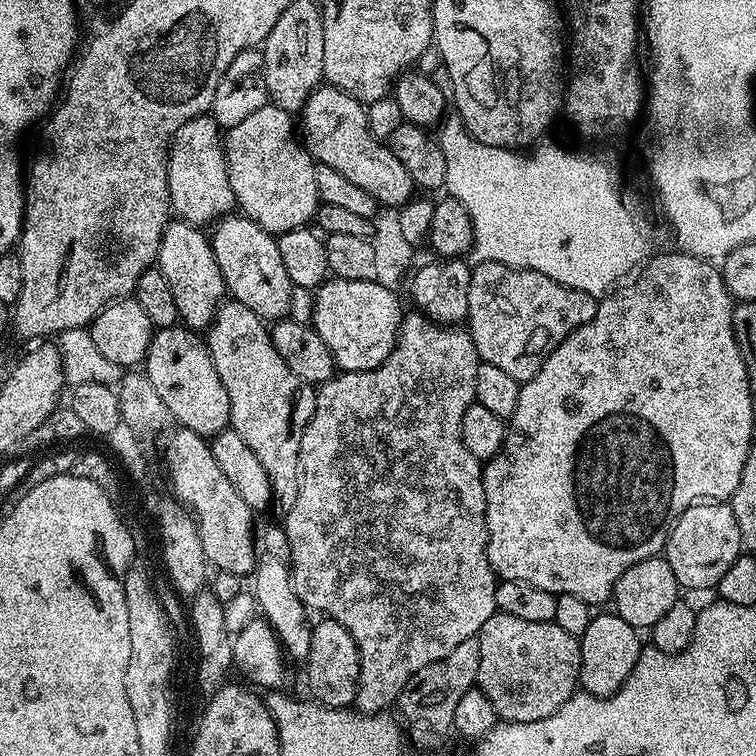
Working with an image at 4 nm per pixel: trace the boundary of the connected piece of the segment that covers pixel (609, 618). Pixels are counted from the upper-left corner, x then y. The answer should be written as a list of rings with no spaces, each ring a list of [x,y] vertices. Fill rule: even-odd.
[[[608,610],[593,615],[586,634],[578,637],[580,641],[580,683],[579,687],[589,696],[613,696],[630,678],[634,666],[640,657],[641,633],[624,619]]]

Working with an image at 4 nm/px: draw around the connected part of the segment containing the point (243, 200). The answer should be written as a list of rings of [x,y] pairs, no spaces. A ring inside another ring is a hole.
[[[269,102],[238,122],[238,126],[227,129],[223,137],[236,208],[277,238],[283,232],[311,225],[320,204],[314,182],[316,164],[298,139],[297,129],[292,129],[292,120],[289,112]]]

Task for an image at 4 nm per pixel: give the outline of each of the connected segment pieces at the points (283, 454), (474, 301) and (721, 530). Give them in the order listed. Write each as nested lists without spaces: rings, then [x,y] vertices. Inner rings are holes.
[[[225,299],[206,329],[206,343],[214,370],[218,370],[230,398],[231,428],[262,462],[262,470],[270,478],[273,501],[284,510],[294,506],[300,481],[300,443],[316,409],[316,388],[286,366],[282,354],[274,350],[269,325],[242,302]]]
[[[479,261],[472,268],[470,278],[470,302],[466,317],[466,331],[472,335],[474,346],[481,361],[490,366],[499,366],[510,378],[518,381],[529,380],[542,370],[542,362],[578,326],[590,322],[596,313],[597,297],[582,290],[574,290],[546,278],[529,268],[511,268],[502,262]]]
[[[731,503],[691,504],[668,531],[668,540],[664,543],[662,555],[670,562],[670,570],[674,570],[674,578],[678,578],[681,589],[715,589],[722,574],[726,574],[726,570],[730,570],[732,563],[742,555],[738,522],[734,522]]]

